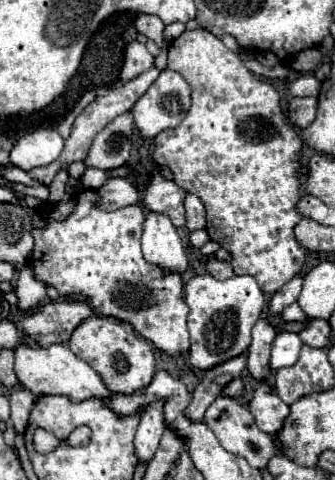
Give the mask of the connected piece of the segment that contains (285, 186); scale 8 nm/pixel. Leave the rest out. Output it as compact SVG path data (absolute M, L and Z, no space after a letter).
M185 31L181 37L177 37L175 41L171 41L169 45L169 69L177 71L179 75L183 75L183 79L189 83L191 87L191 109L187 111L187 117L183 119L183 123L179 127L173 127L173 129L165 129L161 131L157 137L155 137L155 151L153 151L153 161L155 165L161 165L161 167L169 167L171 173L173 173L173 181L185 189L187 193L193 193L197 195L205 209L207 209L207 233L209 233L209 239L219 243L223 249L227 249L231 253L231 265L235 269L235 275L251 275L257 279L257 283L261 285L261 289L265 293L275 293L279 291L289 279L293 279L303 263L305 263L305 255L307 255L307 249L297 241L295 237L295 225L303 219L303 215L297 211L297 203L301 201L301 181L299 181L299 157L301 157L301 139L299 135L295 133L295 129L287 123L285 115L283 115L283 109L281 109L281 97L277 93L277 89L267 83L265 79L259 79L257 75L253 75L245 65L243 61L237 57L237 53L233 53L231 49L227 49L211 31Z

